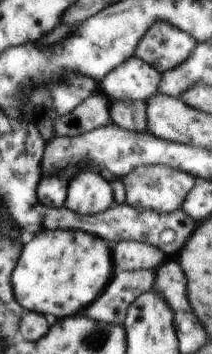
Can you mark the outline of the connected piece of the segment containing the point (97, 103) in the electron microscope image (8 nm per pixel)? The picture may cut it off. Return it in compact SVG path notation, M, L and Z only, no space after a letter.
M103 92L91 93L70 113L55 120L55 134L73 138L108 125L111 122L111 103Z

